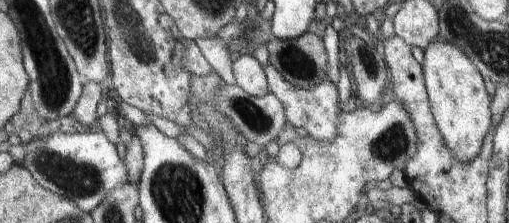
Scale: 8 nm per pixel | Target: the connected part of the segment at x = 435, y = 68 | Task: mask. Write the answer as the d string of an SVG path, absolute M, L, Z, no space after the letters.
M438 38L425 49L424 62L421 67L431 113L443 143L455 159L459 160L459 163L472 162L480 154L484 139L488 136L492 126L490 111L492 98L486 91L485 80L460 49Z

